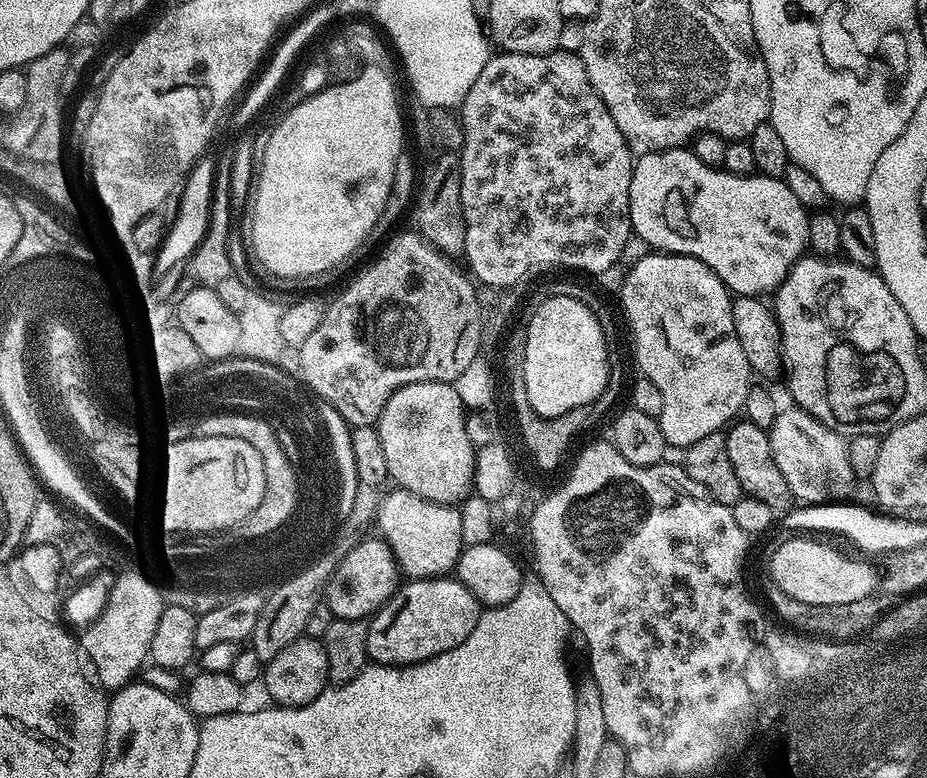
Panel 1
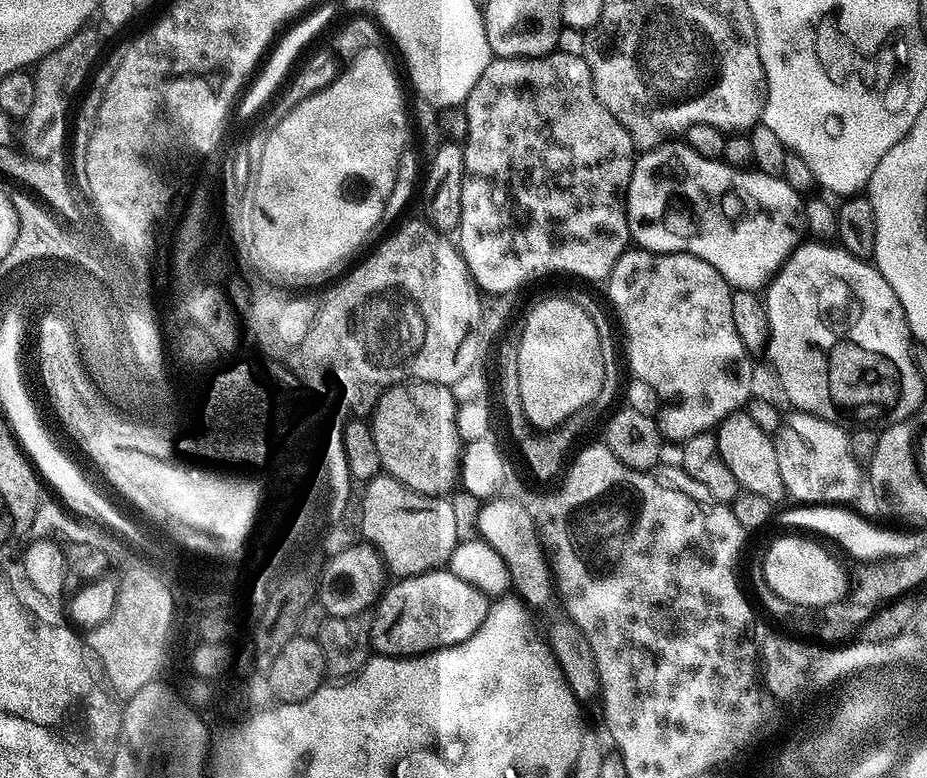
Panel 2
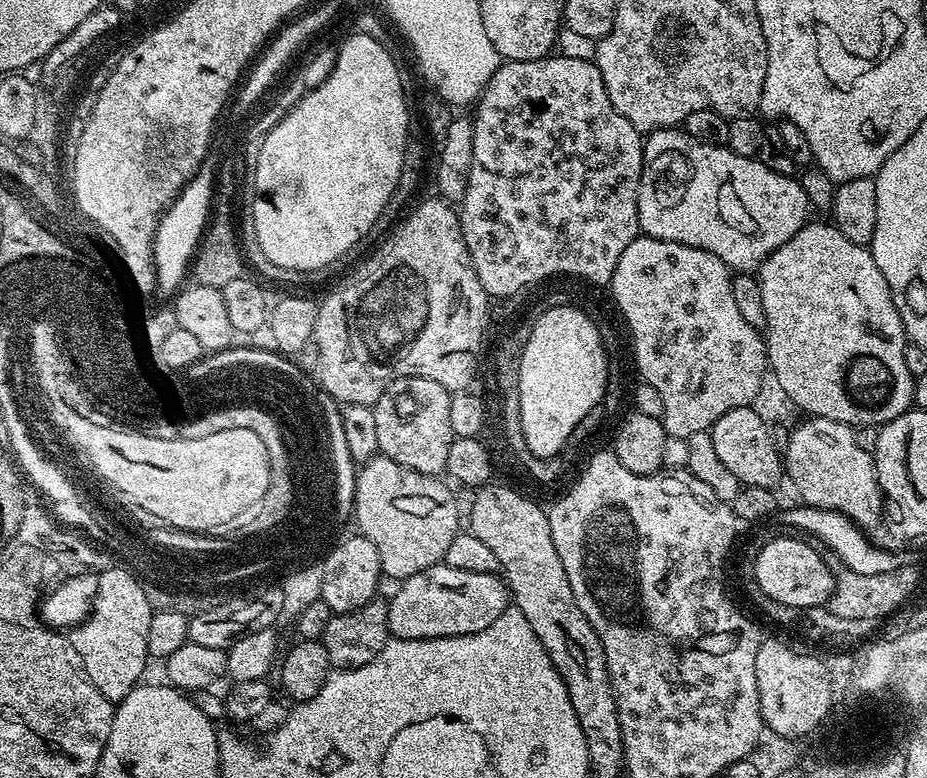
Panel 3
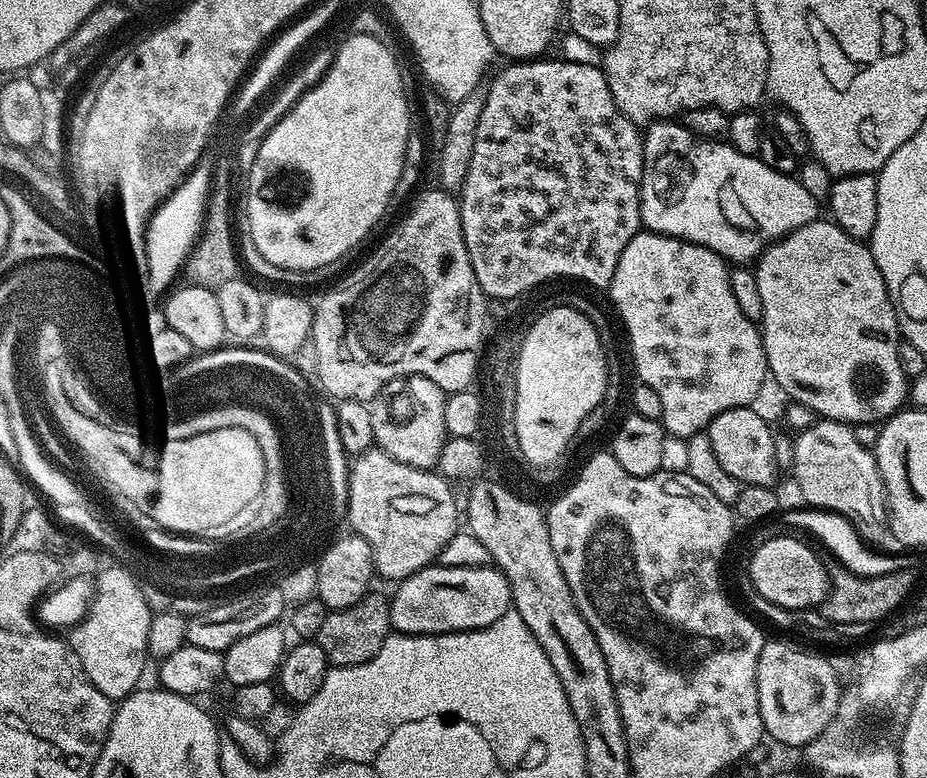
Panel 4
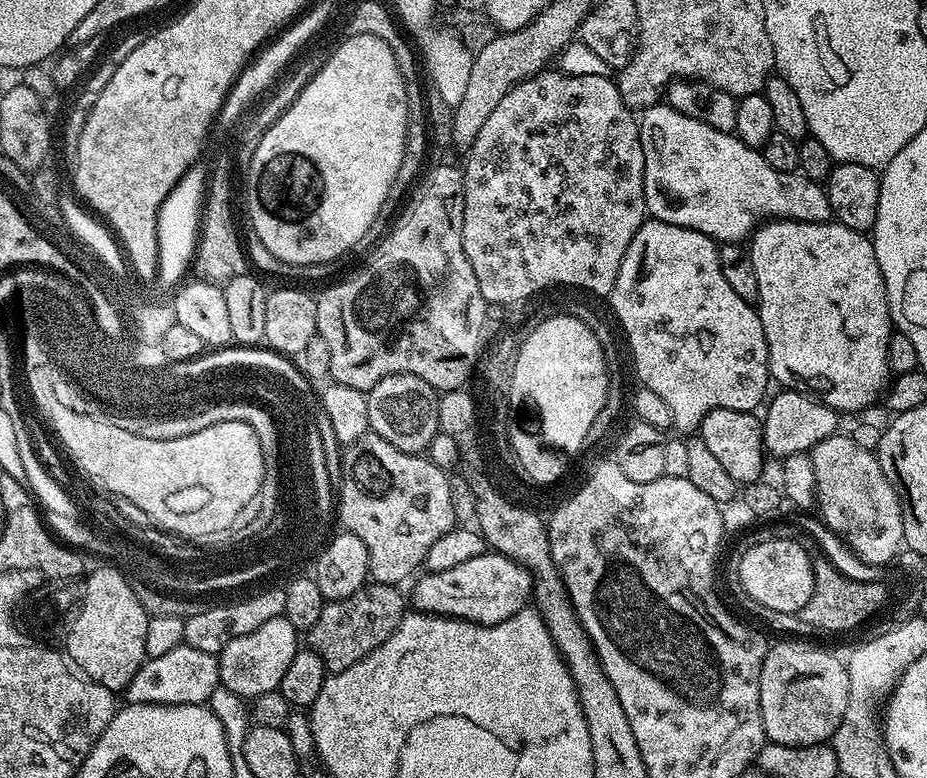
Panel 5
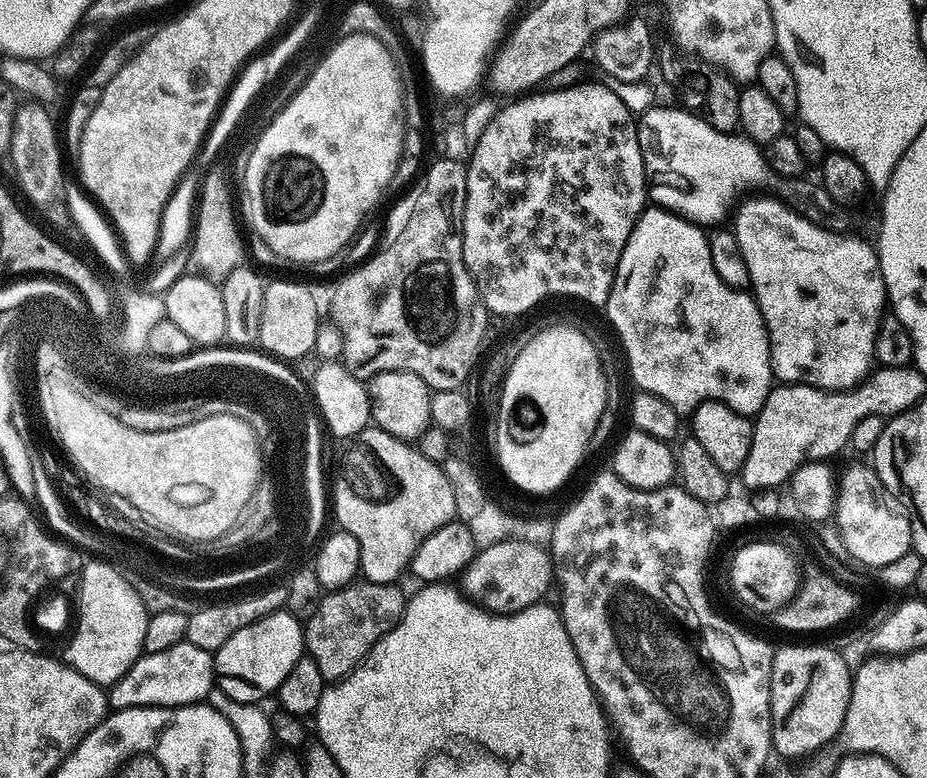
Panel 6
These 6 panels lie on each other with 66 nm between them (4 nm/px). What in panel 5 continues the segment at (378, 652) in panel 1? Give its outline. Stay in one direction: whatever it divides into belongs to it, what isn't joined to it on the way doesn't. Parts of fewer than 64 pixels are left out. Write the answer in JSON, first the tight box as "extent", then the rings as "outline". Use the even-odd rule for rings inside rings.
{"extent":[410,550,532,624],"outline":[[[485,550],[478,558],[470,558],[470,562],[462,562],[462,566],[454,566],[454,570],[428,572],[412,588],[410,600],[417,609],[433,616],[452,616],[455,620],[469,620],[471,624],[497,624],[523,608],[529,607],[532,594],[532,573],[514,562],[508,556],[495,550]]]}

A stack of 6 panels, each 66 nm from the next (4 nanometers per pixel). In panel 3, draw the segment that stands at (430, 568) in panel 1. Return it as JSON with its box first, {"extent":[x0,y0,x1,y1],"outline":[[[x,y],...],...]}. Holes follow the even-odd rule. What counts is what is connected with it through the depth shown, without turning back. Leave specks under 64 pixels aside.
{"extent":[354,454,462,582],"outline":[[[383,454],[373,456],[359,471],[354,476],[354,523],[360,527],[359,535],[374,542],[381,573],[403,582],[441,563],[446,550],[450,550],[450,542],[454,542],[462,528],[453,489],[448,489],[443,479],[418,474]]]}

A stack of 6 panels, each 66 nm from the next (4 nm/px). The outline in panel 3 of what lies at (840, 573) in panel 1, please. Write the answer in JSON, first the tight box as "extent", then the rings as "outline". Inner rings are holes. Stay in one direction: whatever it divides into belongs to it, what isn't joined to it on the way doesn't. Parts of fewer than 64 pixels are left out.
{"extent":[754,536,832,609],"outline":[[[788,536],[772,540],[754,556],[754,563],[758,586],[775,602],[803,609],[827,605],[832,597],[832,570],[827,559],[800,540]]]}

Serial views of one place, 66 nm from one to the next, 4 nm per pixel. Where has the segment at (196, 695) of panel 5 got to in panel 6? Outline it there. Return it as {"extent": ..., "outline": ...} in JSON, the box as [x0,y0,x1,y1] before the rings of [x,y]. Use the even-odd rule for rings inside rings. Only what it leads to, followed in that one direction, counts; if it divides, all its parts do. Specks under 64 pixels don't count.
{"extent":[107,643,217,708],"outline":[[[190,643],[158,650],[158,654],[144,652],[140,659],[107,689],[109,705],[122,708],[181,708],[187,704],[207,701],[217,679],[213,653],[198,650]]]}

